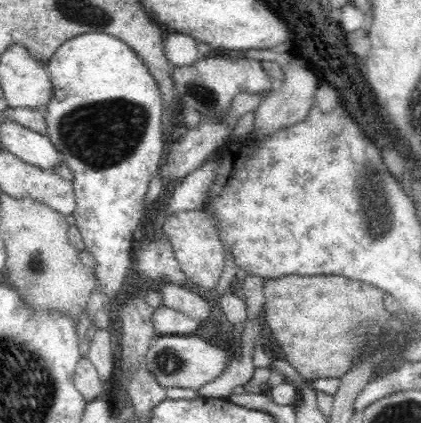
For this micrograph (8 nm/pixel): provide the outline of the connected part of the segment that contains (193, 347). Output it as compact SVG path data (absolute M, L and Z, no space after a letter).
M159 335L150 345L144 363L157 383L166 390L169 387L183 387L183 389L197 391L205 383L221 375L221 371L229 363L229 353L219 343L211 343L201 337Z

